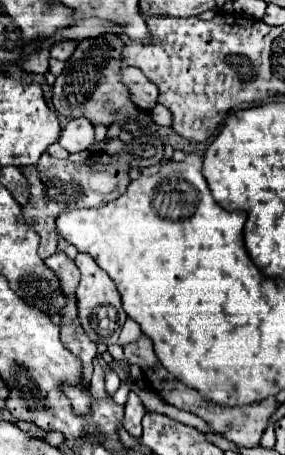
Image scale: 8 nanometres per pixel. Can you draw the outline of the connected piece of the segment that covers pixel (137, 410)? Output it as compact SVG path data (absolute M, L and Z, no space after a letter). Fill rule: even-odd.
M130 392L128 396L128 402L126 402L126 414L124 414L124 428L128 430L130 436L134 438L140 438L142 436L142 416L146 414L146 408L142 404L142 400L136 396L136 392Z

